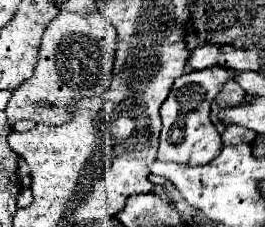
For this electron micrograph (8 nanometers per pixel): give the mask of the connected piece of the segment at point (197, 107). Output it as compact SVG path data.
M215 65L215 67L185 73L175 81L169 97L161 105L163 129L161 129L161 141L157 151L159 161L175 161L183 165L207 165L221 153L223 141L215 125L211 123L209 113L211 113L211 101L217 97L223 83L233 75L235 71Z

